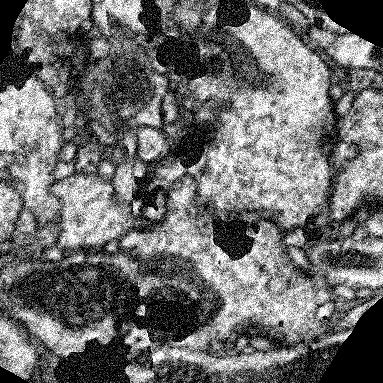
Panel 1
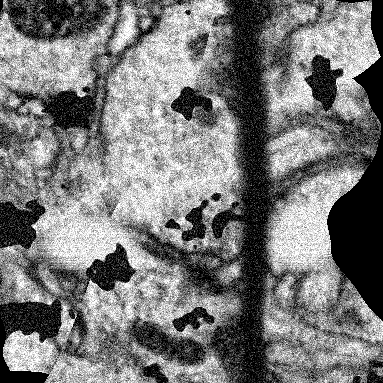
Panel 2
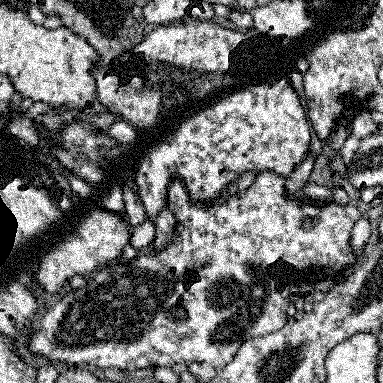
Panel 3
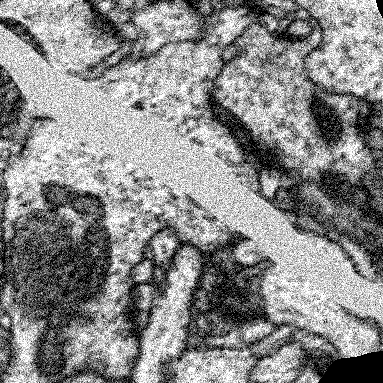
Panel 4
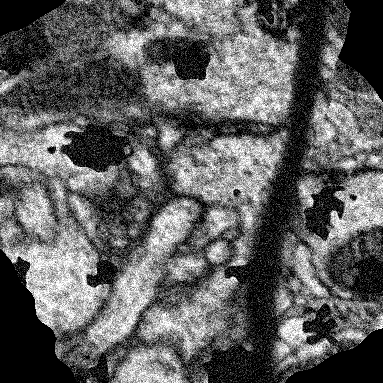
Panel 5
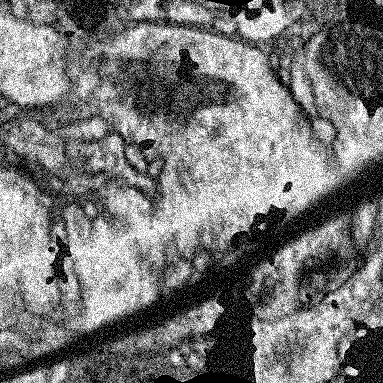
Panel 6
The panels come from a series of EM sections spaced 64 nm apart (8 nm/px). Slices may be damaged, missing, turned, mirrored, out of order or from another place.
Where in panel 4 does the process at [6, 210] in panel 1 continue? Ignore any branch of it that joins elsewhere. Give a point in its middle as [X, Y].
[278, 371]

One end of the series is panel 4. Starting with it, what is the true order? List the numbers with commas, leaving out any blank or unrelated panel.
4, 5, 2, 6, 3, 1

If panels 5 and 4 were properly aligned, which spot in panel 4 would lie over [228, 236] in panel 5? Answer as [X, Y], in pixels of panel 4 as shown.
[149, 255]

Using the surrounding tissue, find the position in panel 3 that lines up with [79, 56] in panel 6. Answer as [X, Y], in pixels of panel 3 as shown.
[98, 59]

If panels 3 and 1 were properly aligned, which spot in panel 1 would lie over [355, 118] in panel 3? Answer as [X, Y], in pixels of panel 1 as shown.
[373, 220]

